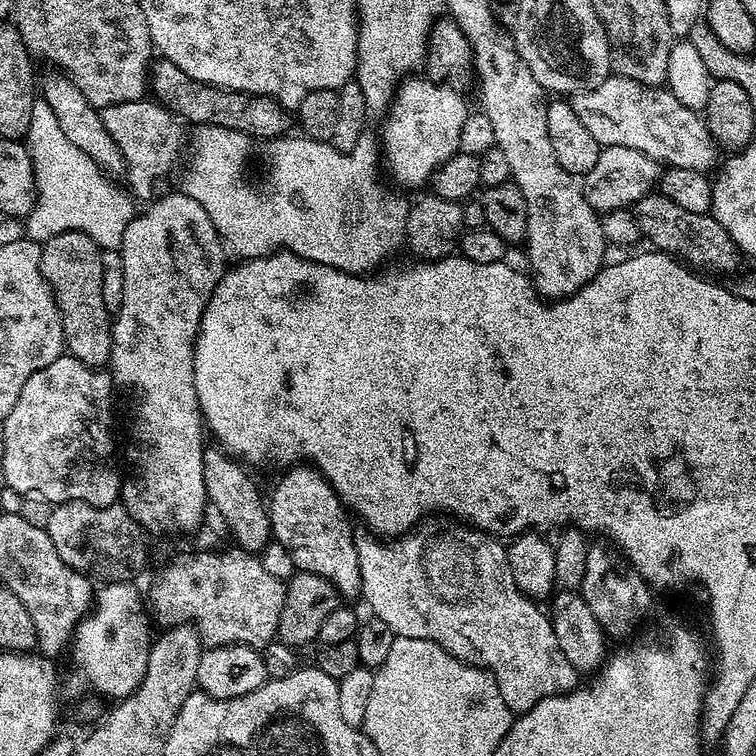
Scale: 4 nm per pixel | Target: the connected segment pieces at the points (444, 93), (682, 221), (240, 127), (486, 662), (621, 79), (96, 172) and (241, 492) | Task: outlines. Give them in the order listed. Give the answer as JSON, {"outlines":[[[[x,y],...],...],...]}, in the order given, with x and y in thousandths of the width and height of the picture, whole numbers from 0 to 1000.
{"outlines":[[[[545,101],[536,104],[520,128],[503,176],[508,217],[517,233],[540,249],[570,237],[573,229],[607,200],[611,167],[619,152],[612,130],[594,112]]],[[[862,254],[840,267],[835,282],[848,313],[853,319],[857,316],[862,321],[858,324],[866,329],[903,341],[914,353],[923,357],[942,357],[955,362],[968,358],[972,361],[976,357],[974,354],[979,344],[981,345],[981,336],[940,282],[913,280],[872,254]]],[[[208,78],[198,91],[198,122],[229,153],[239,160],[250,159],[250,165],[282,164],[299,172],[327,176],[344,185],[364,187],[382,179],[381,168],[389,159],[382,144],[354,127],[331,127],[327,122],[302,122],[298,116],[284,116],[270,108],[251,103],[242,93],[235,93],[230,82]]],[[[562,685],[546,702],[517,717],[492,706],[480,708],[471,709],[474,749],[479,759],[476,788],[520,843],[567,847],[612,878],[643,885],[659,902],[664,929],[669,929],[680,944],[700,942],[724,921],[745,921],[763,909],[765,890],[754,881],[749,865],[743,865],[738,844],[733,844],[726,811],[721,806],[718,810],[710,795],[694,790],[680,772],[671,724],[655,708],[598,685]]],[[[810,98],[786,119],[761,123],[754,136],[759,151],[765,151],[765,157],[770,160],[770,167],[775,167],[780,177],[786,177],[795,193],[832,194],[833,198],[844,198],[857,205],[874,220],[906,222],[929,229],[935,229],[937,221],[948,216],[950,192],[937,175],[935,163],[929,157],[927,149],[919,143],[902,140],[902,135],[897,135],[897,130],[892,130],[892,124],[885,122],[882,115],[861,116],[858,111],[845,111],[827,101]]],[[[50,130],[45,138],[44,149],[40,156],[40,169],[32,184],[33,196],[37,200],[37,208],[41,209],[42,229],[46,233],[46,246],[49,266],[44,271],[40,286],[33,287],[32,307],[33,316],[57,323],[74,310],[87,307],[106,307],[119,313],[135,331],[152,332],[157,329],[161,310],[165,308],[167,299],[180,284],[179,266],[171,255],[167,255],[151,246],[147,238],[131,217],[111,198],[98,193],[82,169],[77,165],[77,156],[73,155],[70,143]]],[[[271,591],[267,616],[267,632],[272,638],[272,653],[279,671],[286,671],[284,681],[295,688],[300,708],[312,713],[308,714],[311,724],[319,725],[321,730],[344,733],[361,713],[351,657],[344,657],[343,648],[316,619],[319,615],[313,610],[303,599],[286,593]]]]}

